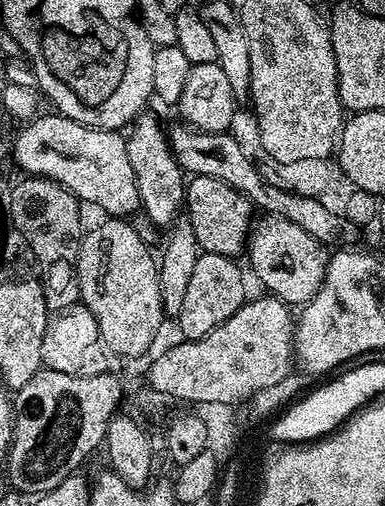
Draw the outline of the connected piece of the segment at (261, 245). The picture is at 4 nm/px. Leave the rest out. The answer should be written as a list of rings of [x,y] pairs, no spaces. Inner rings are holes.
[[[263,214],[250,229],[245,256],[251,259],[256,278],[267,287],[264,289],[270,295],[288,306],[302,306],[313,298],[313,294],[317,294],[327,273],[329,252],[317,238],[313,238],[313,234],[305,234],[301,226],[293,226],[289,218]]]

